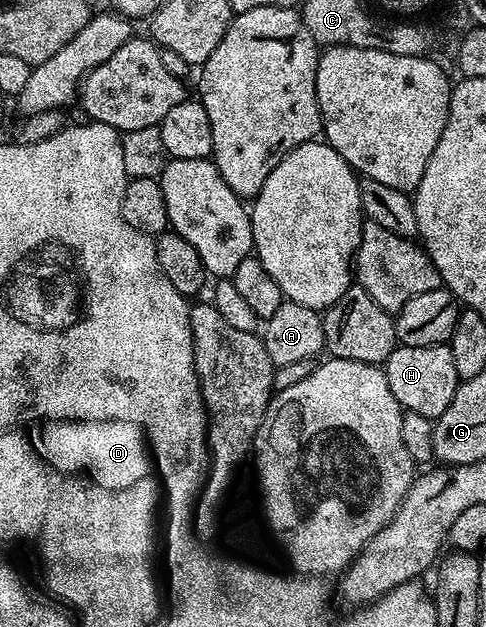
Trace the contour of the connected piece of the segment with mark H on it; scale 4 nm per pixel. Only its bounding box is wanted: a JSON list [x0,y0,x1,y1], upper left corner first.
[385,343,460,419]

